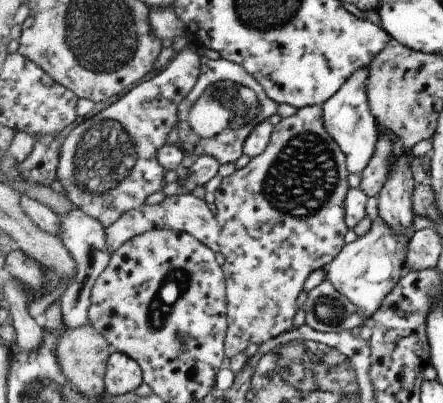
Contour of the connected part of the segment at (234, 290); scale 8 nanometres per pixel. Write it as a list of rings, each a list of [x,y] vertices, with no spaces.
[[[313,105],[298,109],[295,115],[281,119],[279,123],[274,126],[269,146],[259,156],[250,159],[242,169],[237,169],[231,176],[222,178],[221,184],[215,193],[215,206],[211,208],[211,204],[207,204],[205,200],[196,197],[192,192],[183,193],[181,195],[166,196],[160,203],[156,205],[143,205],[142,207],[130,210],[117,220],[113,226],[107,227],[107,246],[109,250],[114,253],[122,247],[128,240],[134,239],[136,236],[142,235],[150,230],[155,229],[173,229],[181,232],[188,232],[193,234],[195,238],[203,240],[207,246],[210,246],[215,252],[220,252],[225,258],[223,265],[226,273],[226,291],[228,300],[228,333],[226,336],[226,356],[233,358],[243,350],[247,350],[251,344],[265,344],[287,330],[293,330],[293,320],[297,314],[297,298],[304,290],[307,279],[313,272],[319,269],[325,269],[328,264],[334,262],[334,258],[339,256],[339,253],[345,246],[345,234],[349,232],[349,227],[346,221],[346,196],[350,191],[350,184],[348,176],[350,175],[347,157],[340,147],[338,141],[331,136],[327,130],[324,120],[324,112],[321,106]]]

